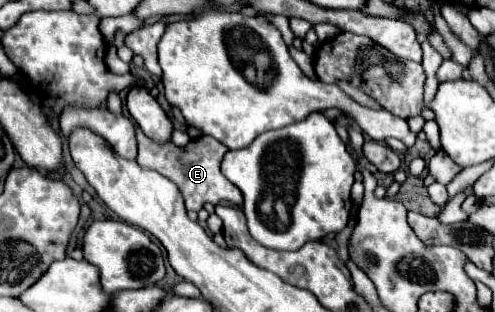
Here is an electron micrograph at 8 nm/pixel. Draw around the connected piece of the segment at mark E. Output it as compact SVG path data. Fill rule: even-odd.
M135 126L135 136L137 136L137 162L145 168L151 168L155 172L159 172L161 176L169 178L171 182L177 184L177 188L181 190L183 198L185 198L185 208L187 210L195 210L199 212L203 208L205 202L211 204L219 204L221 200L231 202L231 204L241 204L243 196L237 190L237 186L233 186L219 170L221 158L227 152L227 146L223 146L221 142L217 142L213 136L201 136L197 140L191 140L185 148L183 148L183 156L177 160L177 146L175 144L155 144L149 142L149 138L145 138L145 134Z

